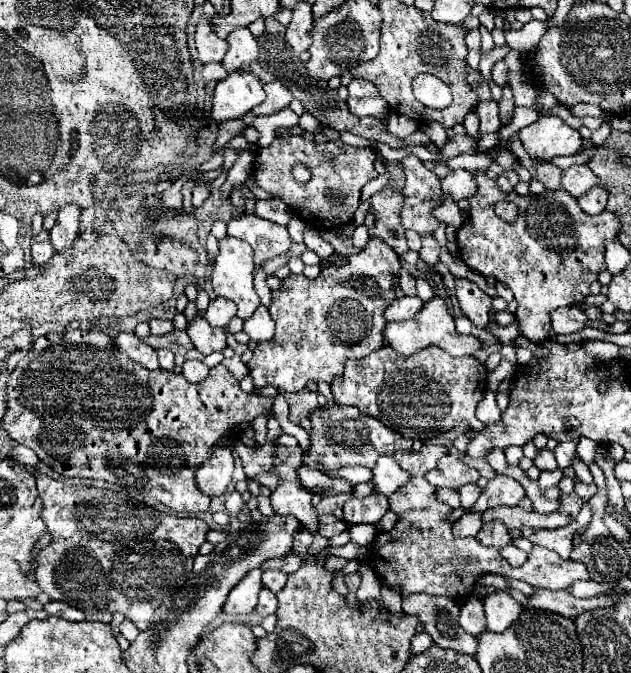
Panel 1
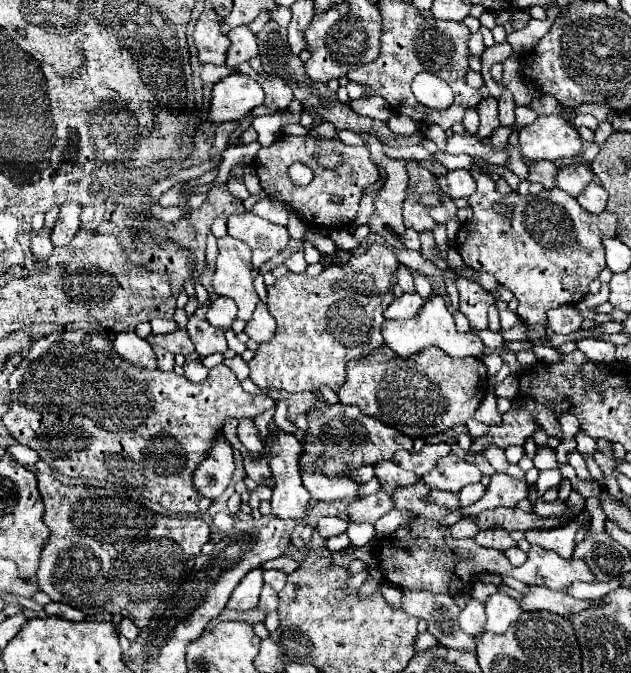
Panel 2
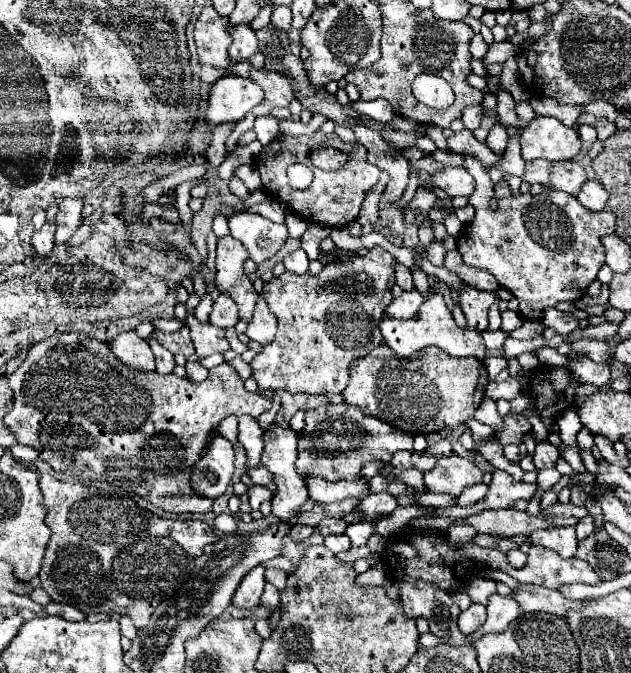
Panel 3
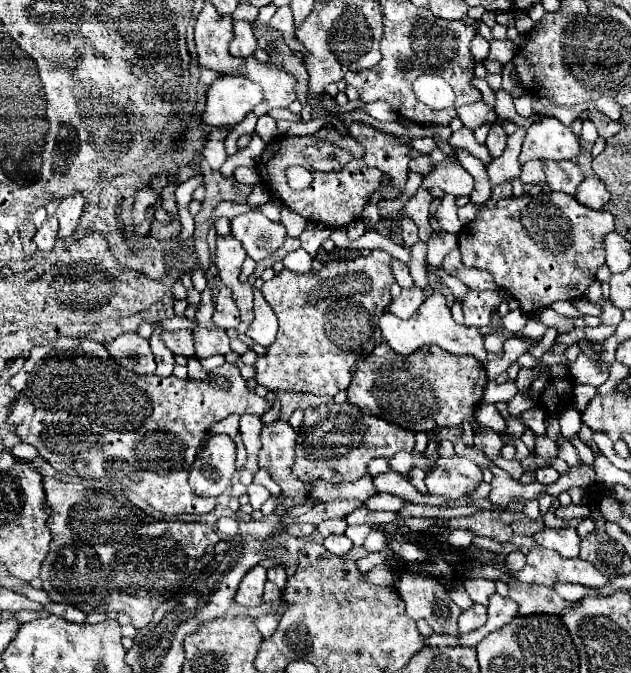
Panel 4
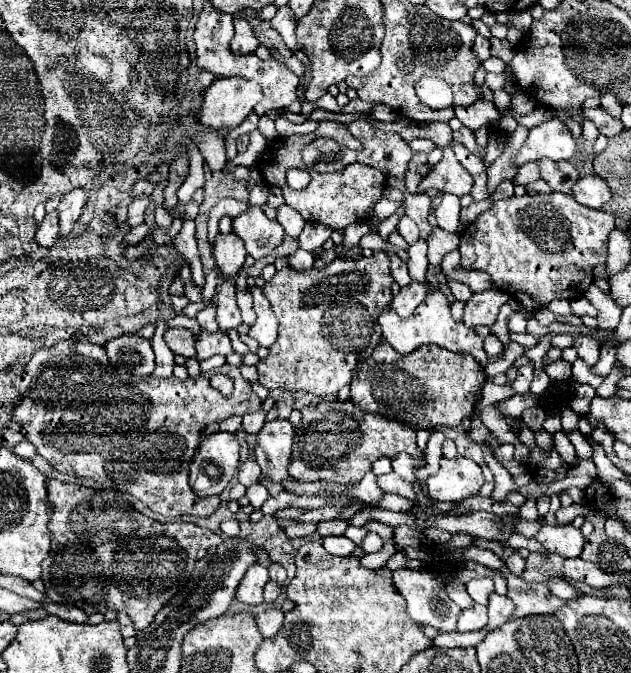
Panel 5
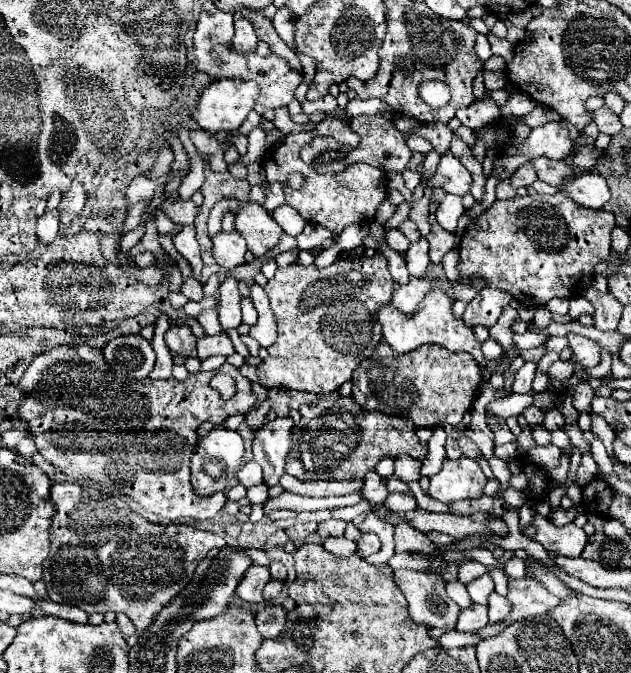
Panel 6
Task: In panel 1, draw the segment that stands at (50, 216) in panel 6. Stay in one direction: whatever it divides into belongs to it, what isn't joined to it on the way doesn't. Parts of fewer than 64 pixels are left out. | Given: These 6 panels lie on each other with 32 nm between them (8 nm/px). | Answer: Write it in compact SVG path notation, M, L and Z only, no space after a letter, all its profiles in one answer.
M40 232L38 236L32 238L32 262L36 262L36 266L44 266L50 258L54 256L54 248L50 244L50 236L48 232Z

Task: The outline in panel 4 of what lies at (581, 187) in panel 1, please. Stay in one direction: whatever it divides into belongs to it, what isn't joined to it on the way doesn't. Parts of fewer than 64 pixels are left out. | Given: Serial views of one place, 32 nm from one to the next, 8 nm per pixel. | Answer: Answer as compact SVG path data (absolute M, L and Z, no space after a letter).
M564 160L564 162L546 162L546 176L548 176L548 186L552 190L562 190L570 196L576 196L576 188L578 184L586 178L582 168L578 164L574 164L572 160Z

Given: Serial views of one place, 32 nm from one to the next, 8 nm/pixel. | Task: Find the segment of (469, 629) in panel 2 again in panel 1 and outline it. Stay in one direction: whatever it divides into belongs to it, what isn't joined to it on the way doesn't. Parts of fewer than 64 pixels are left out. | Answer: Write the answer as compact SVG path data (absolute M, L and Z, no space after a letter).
M470 596L462 608L460 608L460 618L458 618L460 626L472 634L472 636L480 636L486 632L486 618L484 618L484 608L482 608L482 600L476 596Z

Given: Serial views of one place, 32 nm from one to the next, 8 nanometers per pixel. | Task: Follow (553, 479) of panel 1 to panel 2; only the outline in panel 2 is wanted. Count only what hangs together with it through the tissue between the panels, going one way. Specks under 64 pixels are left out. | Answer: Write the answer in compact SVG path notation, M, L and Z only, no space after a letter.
M558 468L550 470L540 470L536 487L538 495L543 496L547 490L559 485L562 475Z

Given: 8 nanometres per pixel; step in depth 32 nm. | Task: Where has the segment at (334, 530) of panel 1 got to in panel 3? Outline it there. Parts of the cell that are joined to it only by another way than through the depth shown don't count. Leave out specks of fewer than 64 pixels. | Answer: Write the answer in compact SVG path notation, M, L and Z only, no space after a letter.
M324 518L320 524L318 524L318 532L326 538L326 536L332 536L332 534L344 534L346 532L346 522L342 518Z

